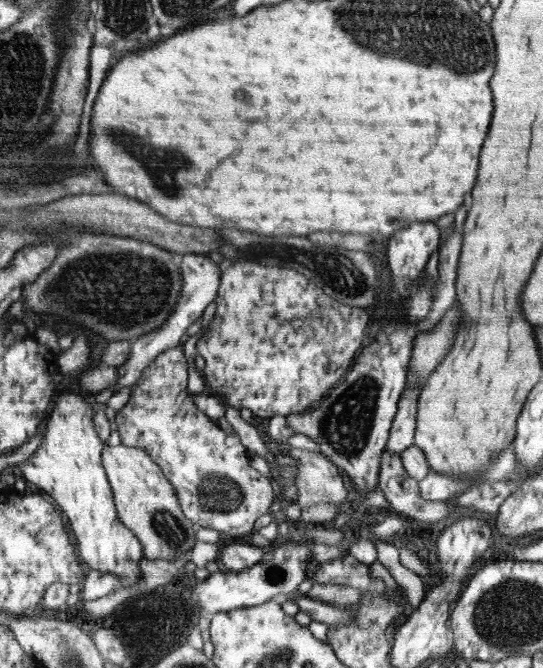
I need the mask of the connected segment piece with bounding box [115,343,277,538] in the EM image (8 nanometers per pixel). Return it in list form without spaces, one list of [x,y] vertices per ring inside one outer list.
[[[183,343],[158,353],[154,362],[147,366],[141,377],[132,386],[128,403],[116,413],[116,424],[121,444],[146,450],[154,462],[164,471],[166,478],[173,483],[185,517],[197,526],[214,528],[232,538],[244,536],[252,531],[254,522],[268,508],[277,508],[277,489],[274,477],[266,477],[256,472],[248,464],[248,454],[237,433],[226,433],[218,423],[204,411],[198,410],[193,398],[188,398],[188,362],[182,354]]]

